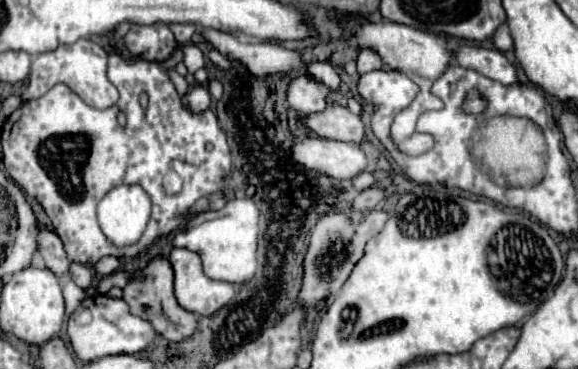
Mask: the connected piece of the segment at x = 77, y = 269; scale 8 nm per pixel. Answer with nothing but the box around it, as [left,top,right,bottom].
[69,263,95,289]

